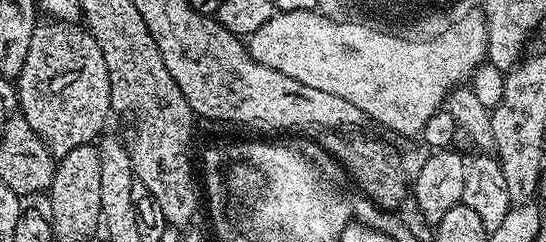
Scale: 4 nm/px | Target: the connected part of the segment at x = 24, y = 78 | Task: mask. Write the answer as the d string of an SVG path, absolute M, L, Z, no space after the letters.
M48 18L45 21L45 24L44 21L37 23L30 38L30 50L26 50L26 62L18 77L18 112L26 118L26 122L30 122L30 130L42 138L53 157L59 158L70 154L70 150L77 146L93 143L105 131L104 123L112 108L114 89L107 72L106 59L102 56L102 47L87 27L71 20Z

